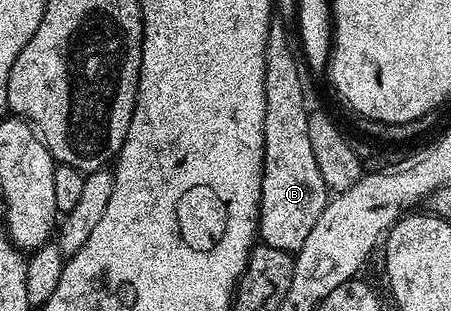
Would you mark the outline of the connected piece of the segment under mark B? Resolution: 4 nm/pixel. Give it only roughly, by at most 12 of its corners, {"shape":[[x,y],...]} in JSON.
{"shape":[[265,49],[259,238],[296,252],[323,216],[302,63]]}

